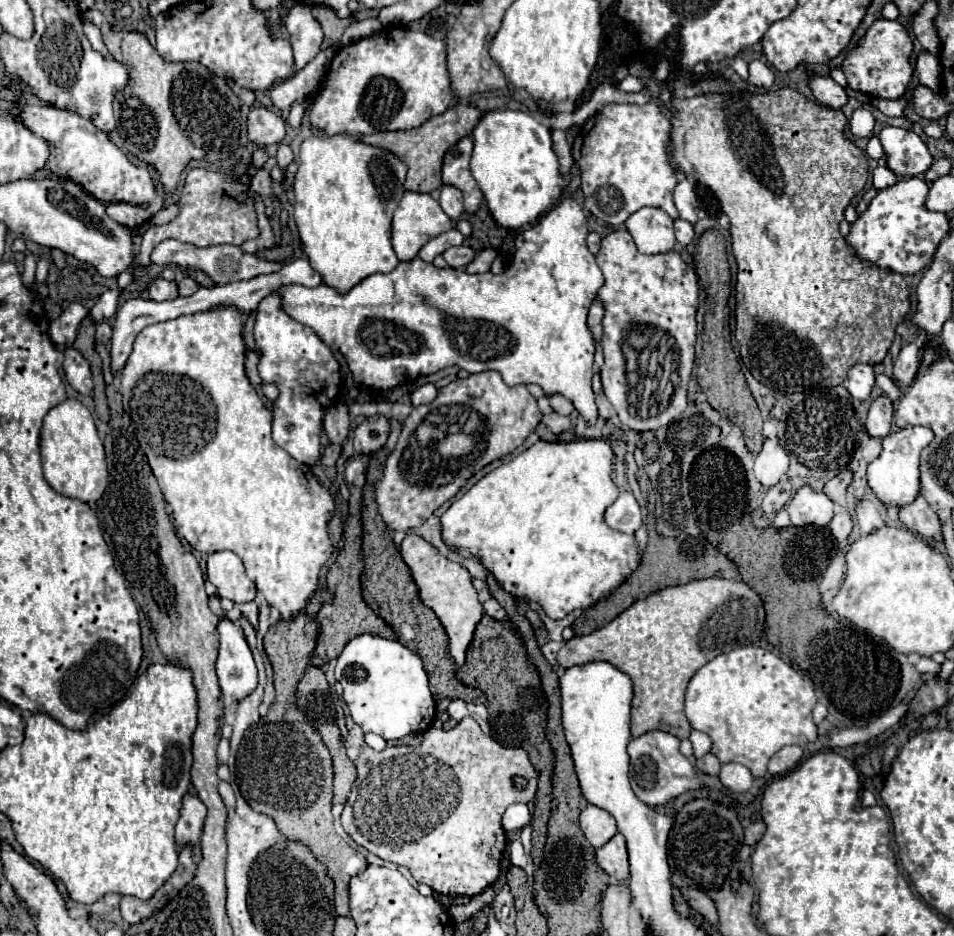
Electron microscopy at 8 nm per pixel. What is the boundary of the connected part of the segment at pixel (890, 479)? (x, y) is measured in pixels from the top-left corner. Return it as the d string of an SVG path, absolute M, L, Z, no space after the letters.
M910 426L902 430L892 430L882 440L882 454L868 466L868 486L876 492L876 496L884 504L910 504L910 500L916 498L920 490L920 470L918 470L918 458L922 448L930 444L934 434L928 428L922 426Z

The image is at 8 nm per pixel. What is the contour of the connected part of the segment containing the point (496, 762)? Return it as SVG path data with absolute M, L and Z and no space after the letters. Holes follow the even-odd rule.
M346 714L346 736L344 736L344 746L346 746L346 752L348 752L348 758L356 764L356 770L358 770L358 778L354 782L354 788L344 804L344 812L342 812L342 826L344 826L344 832L362 848L370 850L372 854L376 854L378 858L386 860L386 862L394 862L394 864L400 864L400 866L406 866L414 880L420 882L420 884L426 884L430 886L434 892L438 894L446 894L446 896L460 896L460 894L466 894L466 896L476 896L480 894L484 888L488 888L496 878L498 878L498 872L500 872L500 858L502 858L502 852L504 852L504 846L506 846L506 836L504 836L504 830L502 830L502 824L500 824L500 818L502 818L502 812L504 808L508 808L510 804L514 802L530 802L534 798L534 794L537 791L538 776L536 776L536 770L532 768L532 764L528 766L528 756L522 748L506 748L506 746L500 746L494 738L486 736L480 726L476 724L476 720L472 720L470 716L466 716L462 722L458 722L456 728L452 730L438 730L438 728L430 728L428 732L424 732L424 740L420 746L412 748L412 746L392 746L392 748L386 748L384 752L376 752L372 750L366 742L364 742L364 734L362 730L352 722L352 718ZM514 776L524 776L528 786L518 790L512 782Z

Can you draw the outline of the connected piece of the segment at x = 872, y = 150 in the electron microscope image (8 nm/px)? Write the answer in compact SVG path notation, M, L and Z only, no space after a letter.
M872 136L872 138L868 140L868 148L866 148L866 154L868 154L870 158L874 158L874 160L880 160L880 158L884 156L882 144L880 144L880 140L878 140L876 136Z

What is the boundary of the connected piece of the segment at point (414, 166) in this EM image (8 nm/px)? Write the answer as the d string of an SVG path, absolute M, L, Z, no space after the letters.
M454 104L450 106L444 114L440 116L432 116L430 120L426 120L426 124L422 124L420 128L412 128L412 130L398 130L398 132L376 132L370 136L362 136L360 140L378 148L386 148L390 152L394 152L400 160L404 160L404 164L408 166L408 178L404 188L406 190L414 190L414 192L432 192L436 188L442 186L442 160L444 154L464 136L472 134L472 128L478 124L478 120L484 116L486 112L480 108L474 108L470 104Z

